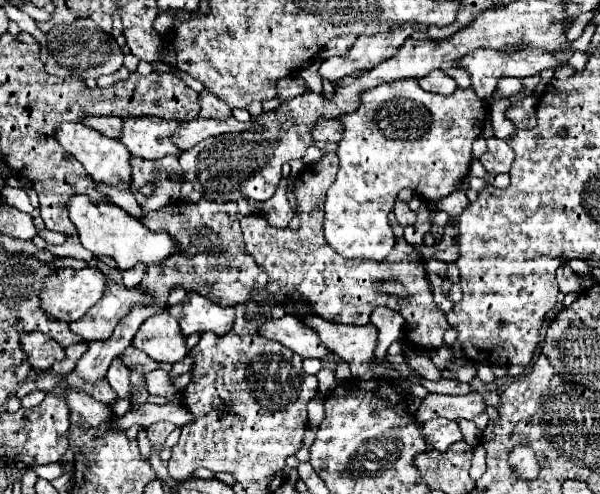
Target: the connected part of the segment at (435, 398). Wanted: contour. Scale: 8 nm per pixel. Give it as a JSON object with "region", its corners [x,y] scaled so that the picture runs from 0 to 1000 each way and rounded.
{"region":[[[798,794],[765,802],[715,796],[695,832],[692,846],[700,858],[732,844],[745,850],[788,850],[792,842],[812,834],[812,818]]]}

